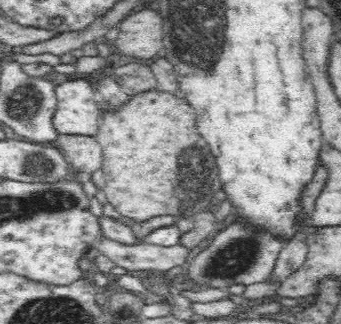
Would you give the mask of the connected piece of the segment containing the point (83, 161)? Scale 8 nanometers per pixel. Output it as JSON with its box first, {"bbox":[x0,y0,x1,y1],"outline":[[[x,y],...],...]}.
{"bbox":[57,136,103,173],"outline":[[[57,136],[57,142],[67,163],[80,172],[94,173],[103,164],[103,151],[95,136]]]}

